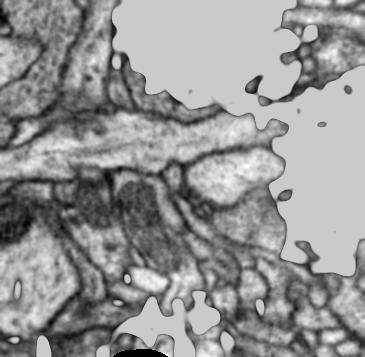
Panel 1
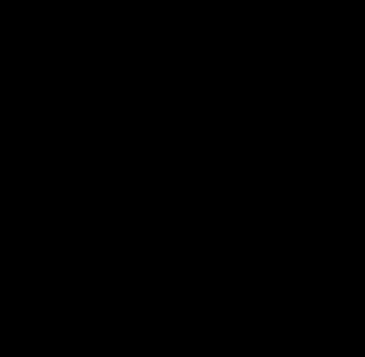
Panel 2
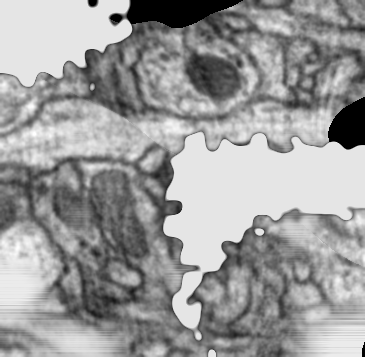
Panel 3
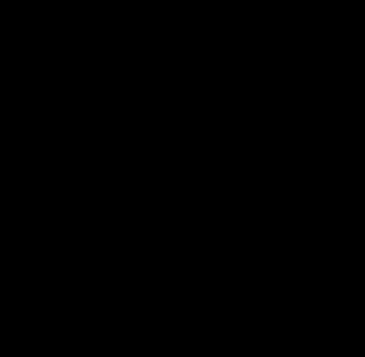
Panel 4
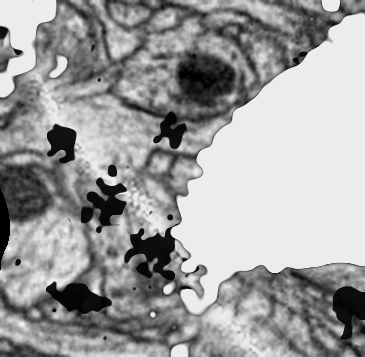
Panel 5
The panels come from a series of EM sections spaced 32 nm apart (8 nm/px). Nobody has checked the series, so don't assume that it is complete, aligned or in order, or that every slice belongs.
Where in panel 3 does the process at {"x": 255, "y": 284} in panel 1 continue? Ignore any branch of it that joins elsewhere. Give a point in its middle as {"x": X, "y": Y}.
{"x": 238, "y": 277}

